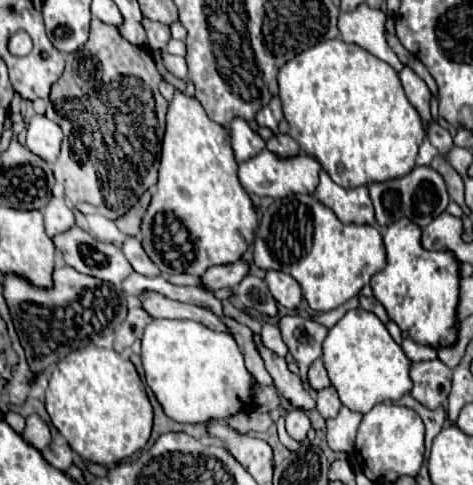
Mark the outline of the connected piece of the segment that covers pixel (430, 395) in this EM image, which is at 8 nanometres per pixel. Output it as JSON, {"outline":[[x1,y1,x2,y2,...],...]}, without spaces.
{"outline":[[439,358,431,362,411,362,411,396,429,410,441,406,451,390,451,374,453,370]]}

